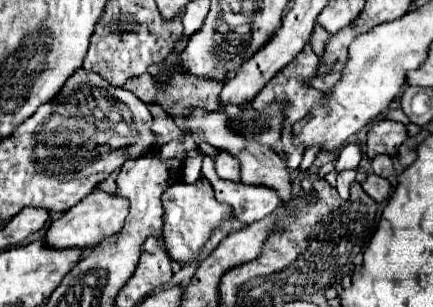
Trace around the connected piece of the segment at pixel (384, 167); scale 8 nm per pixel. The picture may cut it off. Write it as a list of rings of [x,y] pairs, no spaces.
[[[379,154],[371,160],[371,168],[377,176],[383,176],[383,178],[389,178],[389,174],[393,172],[393,160],[391,156],[385,156],[385,154]]]

